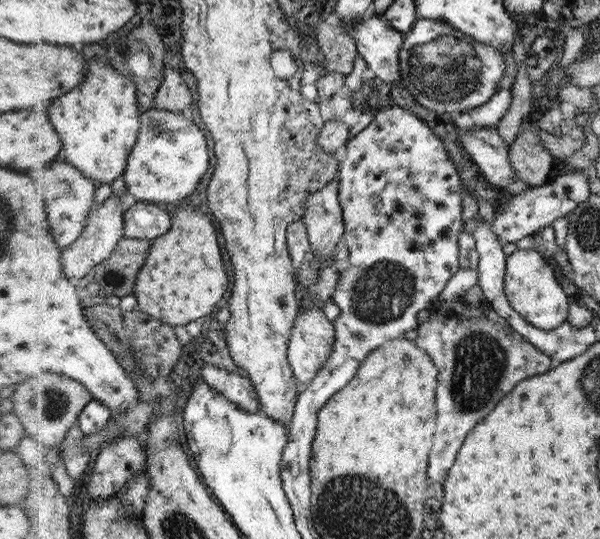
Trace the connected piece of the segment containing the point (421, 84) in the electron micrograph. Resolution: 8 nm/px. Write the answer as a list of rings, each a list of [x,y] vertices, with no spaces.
[[[418,18],[399,50],[399,82],[422,106],[457,115],[486,104],[496,94],[506,70],[504,54],[449,23]]]

